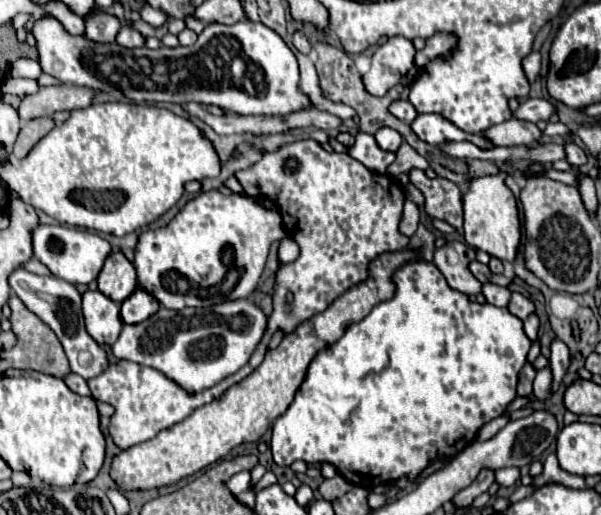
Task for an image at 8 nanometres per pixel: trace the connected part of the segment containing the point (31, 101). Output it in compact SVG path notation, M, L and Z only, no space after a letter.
M75 85L41 87L37 93L23 97L17 113L21 119L51 117L57 111L85 109L87 105L91 105L91 99L93 99L91 89L83 89Z

